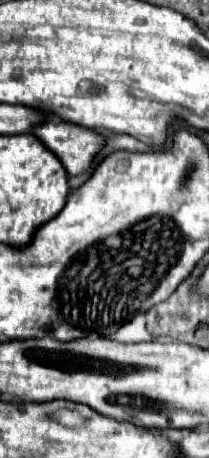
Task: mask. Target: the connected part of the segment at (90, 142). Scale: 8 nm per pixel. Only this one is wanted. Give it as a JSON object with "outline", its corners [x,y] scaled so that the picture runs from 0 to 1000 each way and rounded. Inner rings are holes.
{"outline":[[[239,260],[153,286],[306,356],[325,382],[402,378],[488,330],[507,299],[459,282],[411,282],[287,260]]]}

